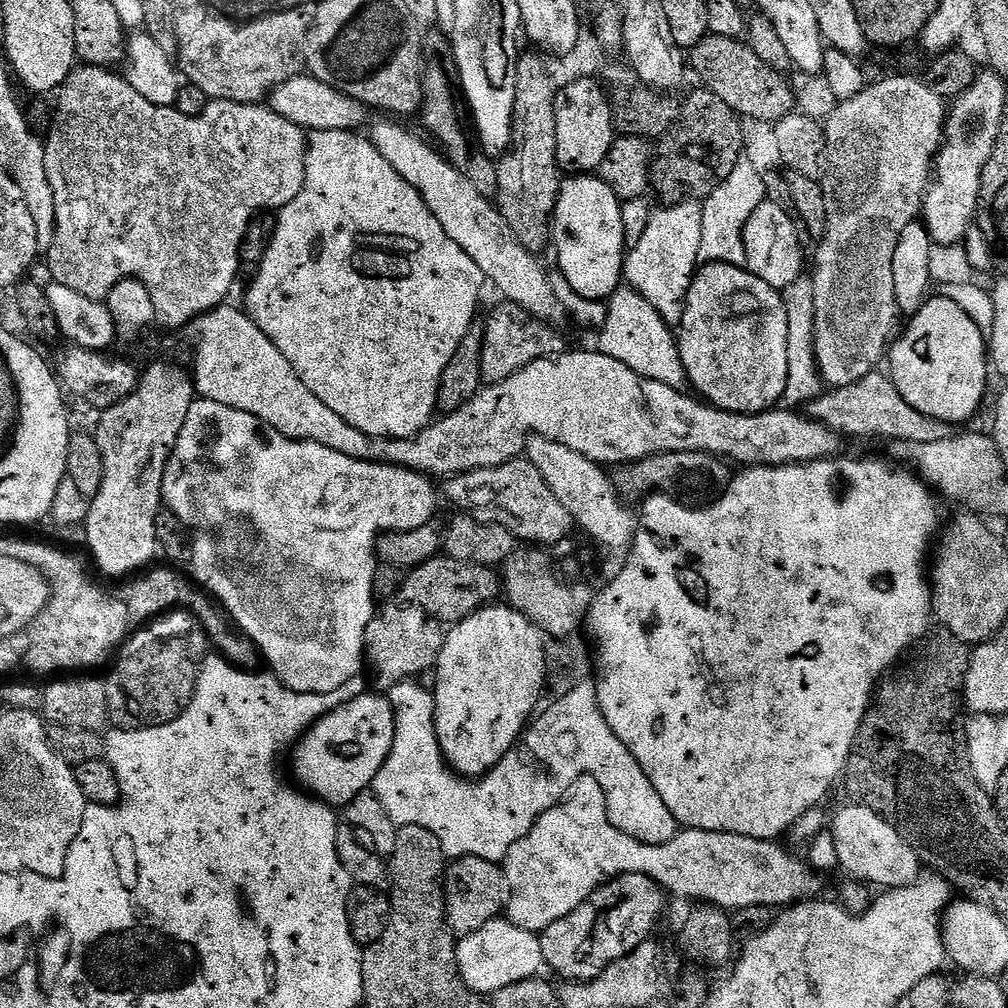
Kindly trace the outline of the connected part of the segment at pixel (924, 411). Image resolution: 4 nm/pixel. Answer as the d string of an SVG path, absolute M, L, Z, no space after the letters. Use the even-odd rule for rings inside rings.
M943 294L934 296L925 299L923 306L917 312L911 313L909 320L912 321L905 326L900 337L895 337L887 353L886 368L888 364L887 371L892 385L896 387L896 393L906 402L910 402L910 406L914 406L918 414L959 426L963 420L970 419L979 410L980 403L984 400L984 391L988 388L990 360L986 355L986 336L978 326L974 326L974 322L962 310L962 306L958 306L958 302Z

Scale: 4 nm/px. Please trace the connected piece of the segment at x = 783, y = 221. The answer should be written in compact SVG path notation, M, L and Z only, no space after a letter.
M765 202L758 206L758 210L754 210L744 226L743 263L749 272L753 272L758 278L762 278L762 282L777 290L786 289L795 280L801 279L803 272L800 271L803 268L805 271L806 268L806 256L804 260L800 236L796 233L797 225L789 213L788 216L778 205Z

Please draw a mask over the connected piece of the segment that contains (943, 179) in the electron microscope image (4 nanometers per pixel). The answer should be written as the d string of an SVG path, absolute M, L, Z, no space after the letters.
M981 71L973 84L953 99L947 109L942 129L942 147L936 153L922 201L922 223L933 245L959 245L968 229L973 227L976 208L980 204L980 179L1006 114L1004 88L1005 81L995 72Z

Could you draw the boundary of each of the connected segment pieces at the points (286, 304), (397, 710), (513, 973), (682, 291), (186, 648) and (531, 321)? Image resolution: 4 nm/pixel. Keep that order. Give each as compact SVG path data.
M322 130L312 132L307 137L304 185L294 202L279 209L276 233L272 235L264 261L258 266L257 272L260 273L253 278L248 288L246 313L260 327L262 334L274 342L274 346L286 358L300 381L315 394L318 402L334 410L342 422L362 430L362 434L373 436L375 440L401 440L418 435L432 423L437 411L436 387L442 378L442 370L446 370L450 358L454 358L454 350L458 350L458 342L466 338L466 330L477 319L476 303L480 300L480 287L485 287L486 281L482 270L474 266L470 254L466 254L458 242L446 235L420 195L378 154L371 139L364 137L363 140L356 135L360 134L355 131Z
M415 679L403 680L401 684L393 684L386 692L388 700L392 704L392 709L396 715L396 733L394 734L394 746L390 750L390 754L386 758L386 762L382 766L382 770L378 770L376 775L376 783L374 785L374 793L385 807L386 814L389 815L393 823L400 828L406 826L422 826L422 830L430 830L430 834L434 834L434 838L438 838L438 842L442 842L442 851L445 857L459 858L461 856L473 856L474 858L486 858L487 860L503 861L505 854L510 850L510 846L514 846L514 842L518 842L518 838L522 838L534 826L534 822L546 810L550 810L554 805L560 803L566 796L566 784L564 788L564 776L575 778L578 776L592 776L594 782L598 782L598 786L604 795L606 810L608 811L608 821L618 830L622 830L622 834L626 834L630 838L634 838L643 844L661 844L670 838L674 838L678 831L678 825L674 814L670 814L670 810L666 810L666 802L662 802L662 798L658 798L658 790L654 790L654 786L650 782L650 778L646 778L646 774L642 770L642 766L638 766L638 762L630 754L630 750L626 750L626 746L622 746L622 742L614 734L614 730L610 730L610 726L606 722L604 715L600 713L600 707L596 701L596 689L591 683L585 682L580 684L576 689L572 690L565 696L557 696L547 705L546 714L542 714L542 718L532 720L526 731L521 735L519 741L506 754L506 758L502 758L502 762L498 762L496 768L492 768L486 775L479 778L464 779L456 775L448 766L448 761L444 759L444 753L440 751L440 743L436 737L436 697L431 691L423 689L417 684Z
M507 918L491 920L482 926L482 930L474 930L474 934L459 937L456 965L465 986L481 996L489 996L511 984L533 979L539 973L536 971L545 967L539 935L514 926Z
M682 202L681 204L669 204L659 209L661 212L653 211L648 217L648 225L642 233L642 238L627 249L624 257L623 279L627 287L632 288L658 314L668 323L669 326L679 325L684 313L684 299L688 293L689 286L692 285L692 278L698 271L698 246L702 238L702 207L697 202Z
M195 631L188 632L185 636L151 636L148 632L140 632L136 637L133 635L119 649L115 657L116 665L113 666L108 680L103 681L108 719L117 729L150 730L154 726L169 724L184 712L185 706L192 700L196 689L196 680L200 677L200 666L210 652L208 637L203 631Z
M500 302L500 305L483 321L480 379L485 385L497 384L530 366L530 362L544 360L547 356L558 356L565 351L564 340L555 332L551 323L536 320L516 304Z

